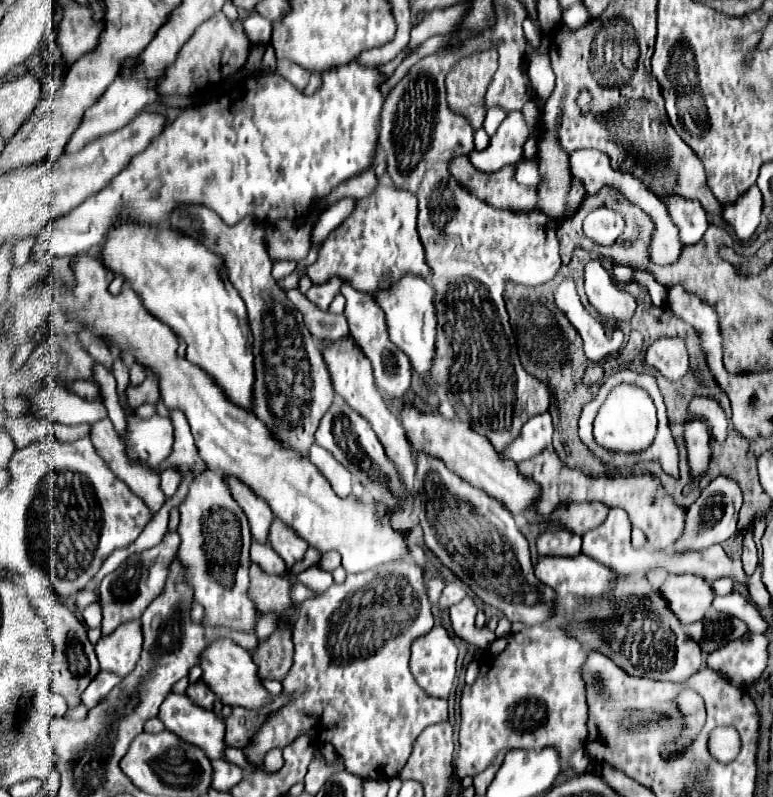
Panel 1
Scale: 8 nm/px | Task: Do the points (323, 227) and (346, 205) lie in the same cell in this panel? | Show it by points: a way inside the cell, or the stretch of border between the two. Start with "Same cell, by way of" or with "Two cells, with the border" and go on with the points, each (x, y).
Same cell, by way of (334, 216)

